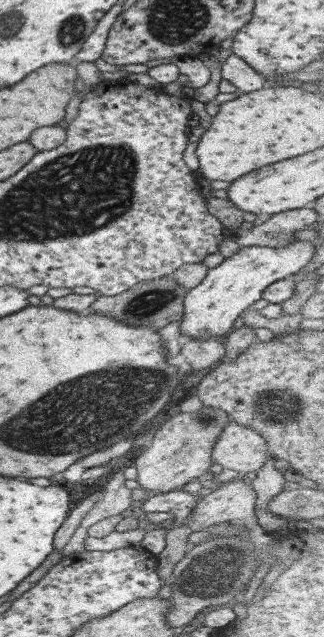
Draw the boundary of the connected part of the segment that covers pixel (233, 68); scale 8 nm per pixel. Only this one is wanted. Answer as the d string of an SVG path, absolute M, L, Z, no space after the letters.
M233 53L221 64L220 78L232 84L234 88L238 88L240 92L252 92L262 88L264 84L264 78L260 76L260 73L256 74L256 70L252 70Z

